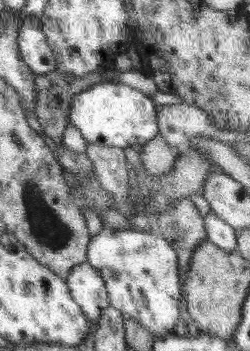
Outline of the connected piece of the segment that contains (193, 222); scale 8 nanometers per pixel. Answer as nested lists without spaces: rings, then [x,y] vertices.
[[[190,198],[174,201],[165,213],[159,213],[159,229],[161,236],[173,247],[178,256],[179,269],[188,269],[193,253],[201,241],[207,239],[204,217],[199,214],[198,208]]]

